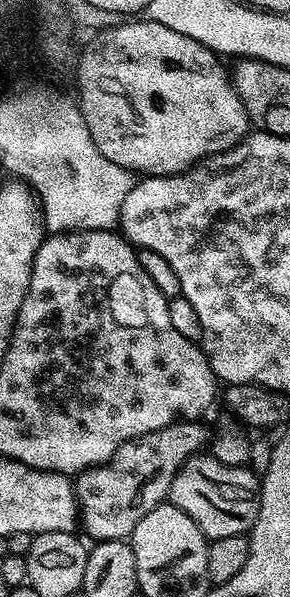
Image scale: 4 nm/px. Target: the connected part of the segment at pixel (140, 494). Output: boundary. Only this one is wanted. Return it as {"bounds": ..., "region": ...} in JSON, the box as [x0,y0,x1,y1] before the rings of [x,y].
{"bounds":[74,420,209,541],"region":[[[185,420],[165,426],[161,430],[153,430],[149,434],[141,434],[132,440],[126,440],[107,463],[99,464],[96,468],[87,468],[74,477],[77,516],[81,521],[81,528],[92,536],[92,541],[127,540],[137,526],[137,522],[141,522],[141,518],[145,518],[149,510],[153,510],[170,497],[177,470],[181,470],[181,466],[189,457],[202,453],[208,443],[209,432],[207,434],[201,425],[202,423],[194,420]]]}

